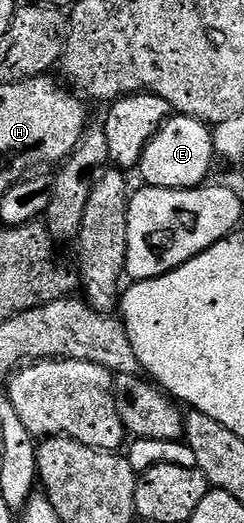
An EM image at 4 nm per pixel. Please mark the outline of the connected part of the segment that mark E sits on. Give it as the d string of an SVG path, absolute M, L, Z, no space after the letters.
M174 113L158 130L156 137L148 141L144 157L140 157L136 171L137 174L142 174L141 182L147 187L187 191L203 186L209 180L206 178L209 177L214 163L216 164L216 152L213 130L198 119Z

